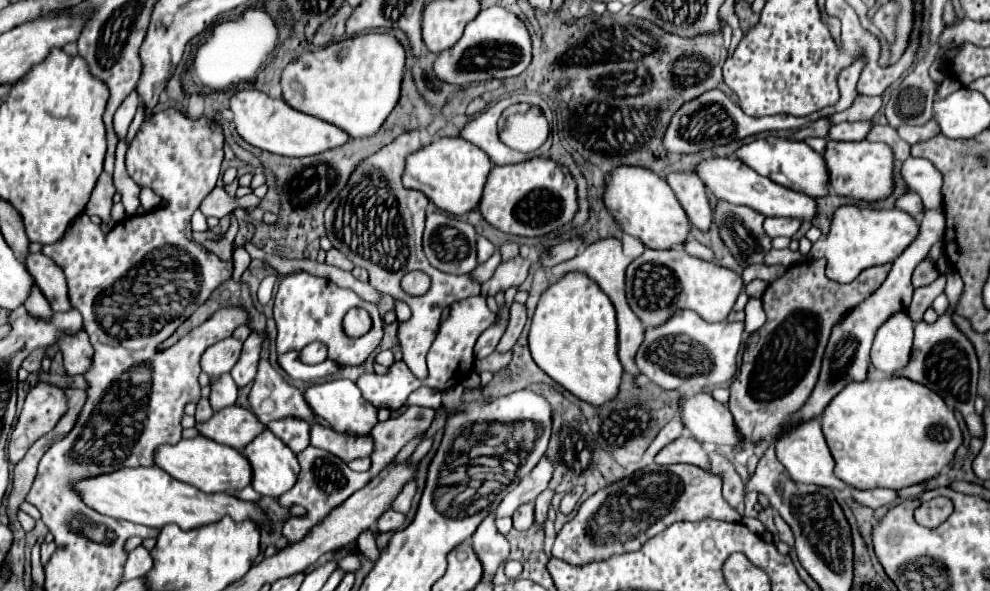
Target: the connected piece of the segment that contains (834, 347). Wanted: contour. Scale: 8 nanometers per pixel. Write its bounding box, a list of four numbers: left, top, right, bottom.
[794,210,946,418]

